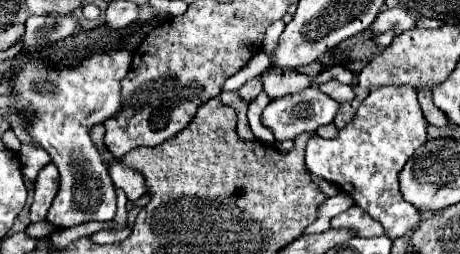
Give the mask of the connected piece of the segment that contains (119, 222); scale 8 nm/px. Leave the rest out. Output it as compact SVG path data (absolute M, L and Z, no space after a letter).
M117 192L117 214L111 222L111 230L127 228L127 196L123 192Z

